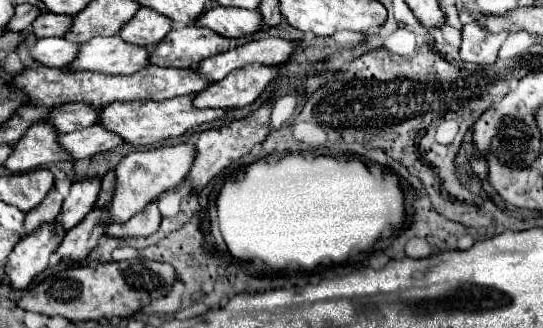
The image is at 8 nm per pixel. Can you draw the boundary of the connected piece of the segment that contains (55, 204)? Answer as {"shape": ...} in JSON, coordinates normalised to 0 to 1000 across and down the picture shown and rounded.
{"shape":[[[96,576],[70,631],[52,643],[48,649],[48,716],[59,710],[74,680],[99,680],[114,637],[114,613],[118,601],[103,576]]]}

